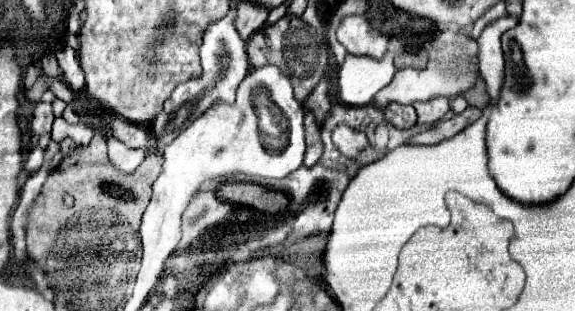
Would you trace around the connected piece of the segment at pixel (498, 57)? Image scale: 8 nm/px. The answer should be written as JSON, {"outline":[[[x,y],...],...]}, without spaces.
{"outline":[[[500,17],[494,23],[490,23],[482,35],[476,39],[480,45],[480,73],[484,73],[484,81],[486,81],[486,91],[490,95],[492,101],[498,101],[498,95],[502,91],[504,85],[504,53],[502,53],[502,45],[500,45],[500,37],[504,31],[512,29],[518,23],[516,17]]]}

